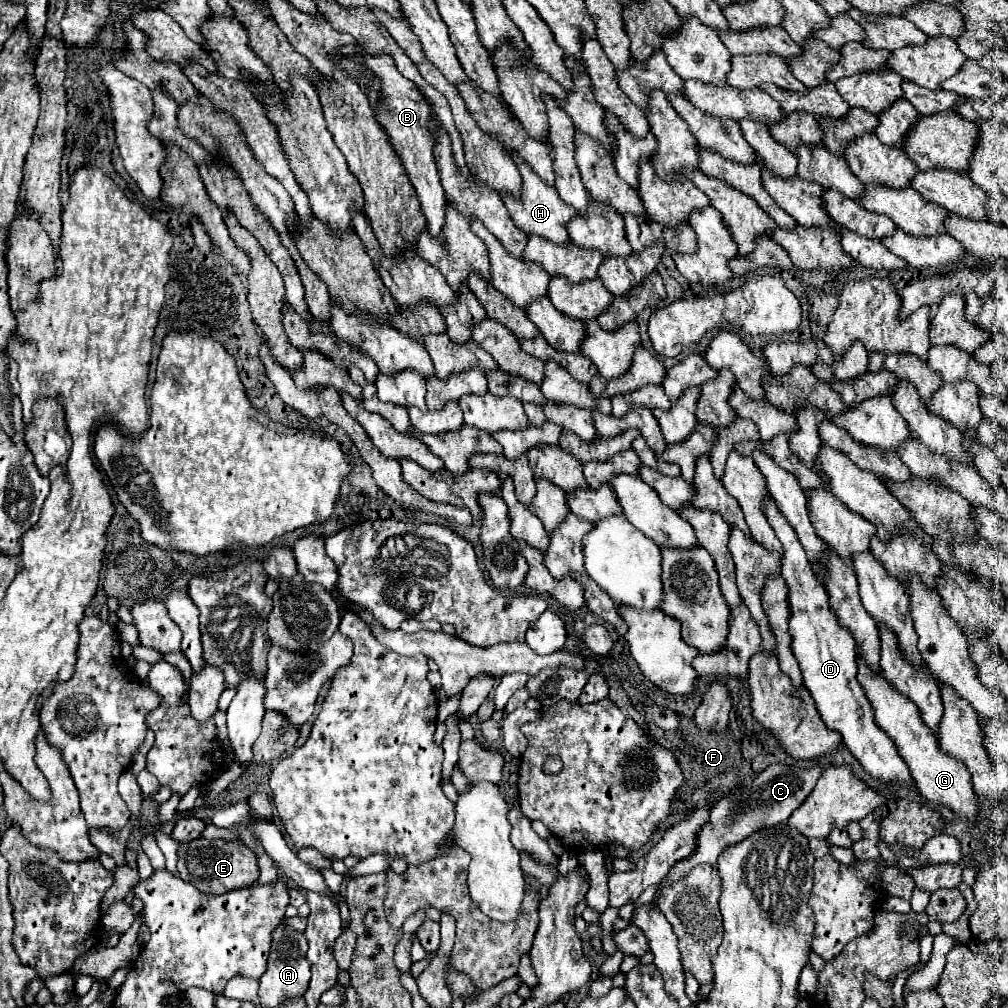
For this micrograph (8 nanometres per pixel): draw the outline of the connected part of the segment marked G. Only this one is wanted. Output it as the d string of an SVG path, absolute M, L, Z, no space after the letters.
M857 650L857 660L859 660L857 662L857 666L859 666L857 680L859 680L867 700L873 706L875 722L895 742L897 752L909 766L911 778L915 780L919 794L923 794L929 802L949 806L953 812L975 822L977 806L975 806L973 784L971 784L971 776L969 776L967 768L959 760L949 758L949 754L941 752L937 736L933 736L933 732L929 732L929 726L921 720L921 714L917 712L917 706L907 696L901 696L901 692L897 692L897 688L889 688L889 684L885 684L885 676L881 676L881 670L869 668L869 664L865 664L859 650Z

